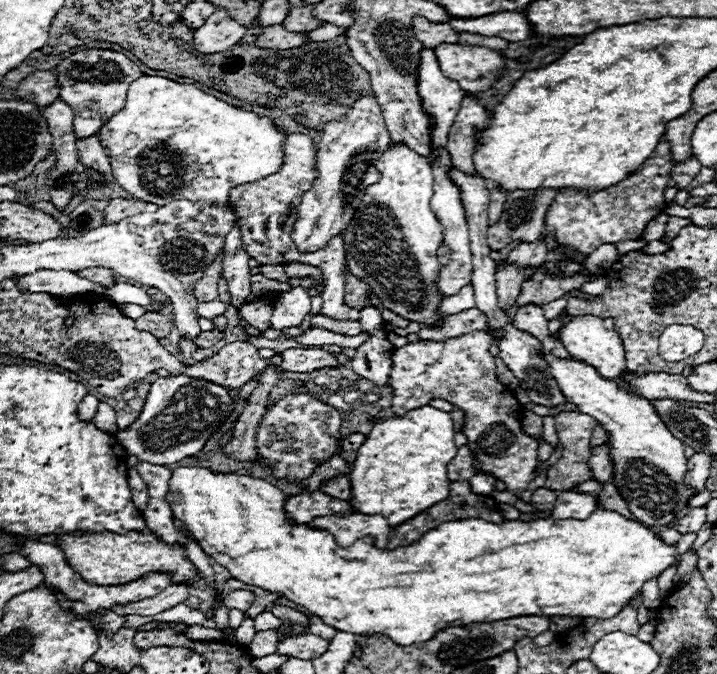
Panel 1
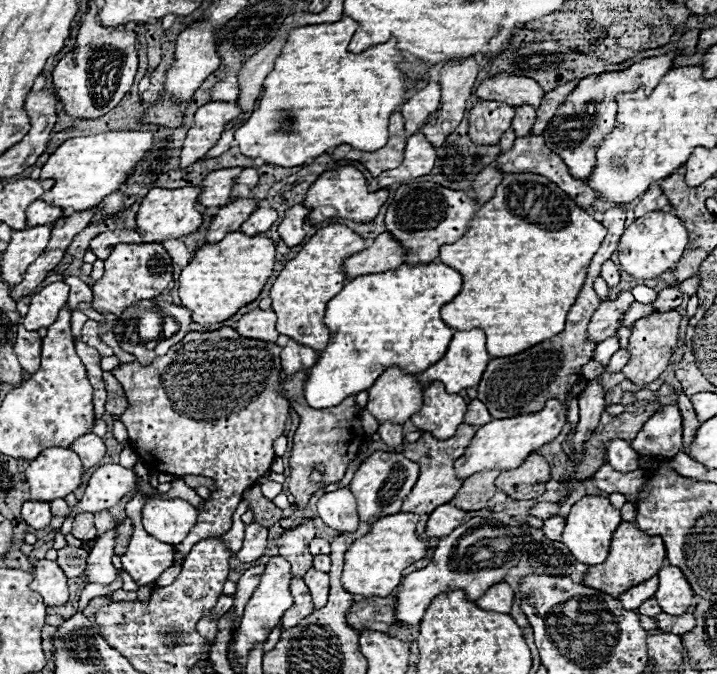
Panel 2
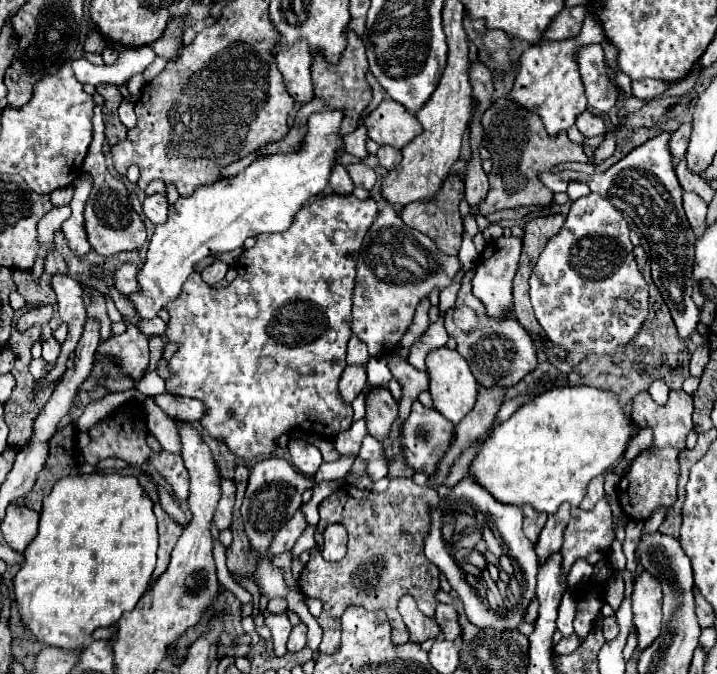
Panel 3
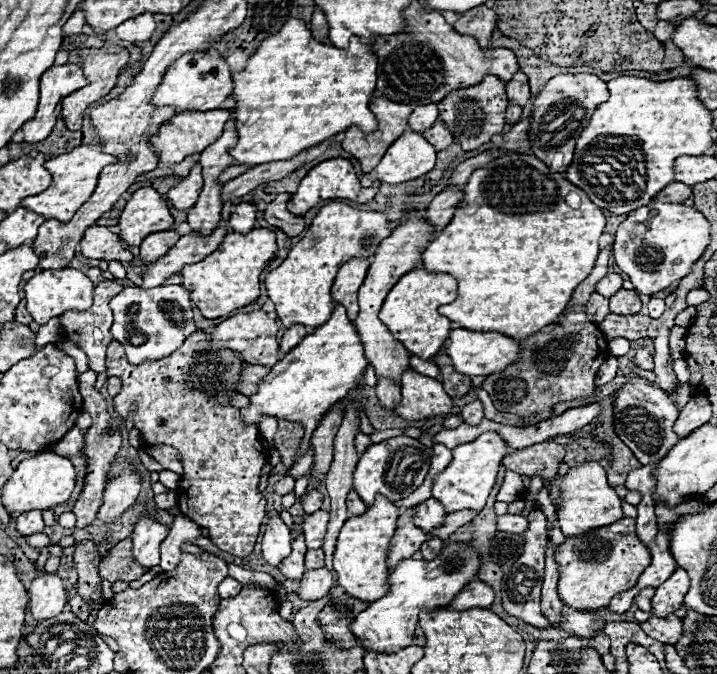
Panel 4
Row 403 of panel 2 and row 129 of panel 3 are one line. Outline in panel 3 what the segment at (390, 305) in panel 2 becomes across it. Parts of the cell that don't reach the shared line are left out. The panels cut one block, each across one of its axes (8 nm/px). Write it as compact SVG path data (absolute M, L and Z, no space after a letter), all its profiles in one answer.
M342 110L312 114L300 150L260 156L238 176L200 186L190 198L178 198L178 202L170 206L168 220L158 224L152 234L144 266L136 276L140 290L128 294L138 318L156 318L170 300L178 298L182 284L192 272L196 272L196 264L204 256L232 252L242 248L244 240L250 236L256 238L260 234L284 232L290 228L298 210L328 184L336 166L336 154L344 150L340 134L342 118Z

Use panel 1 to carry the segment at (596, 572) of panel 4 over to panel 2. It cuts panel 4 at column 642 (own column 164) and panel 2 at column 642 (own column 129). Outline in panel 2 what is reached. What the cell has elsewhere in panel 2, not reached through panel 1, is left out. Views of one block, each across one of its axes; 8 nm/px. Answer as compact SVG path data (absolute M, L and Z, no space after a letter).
M622 522L612 536L610 554L606 562L600 566L590 566L582 582L590 588L604 590L612 594L614 598L618 598L622 592L630 590L632 586L638 586L646 582L648 578L656 576L658 570L664 566L664 560L666 560L666 552L664 552L664 542L660 536L646 536L636 524Z

